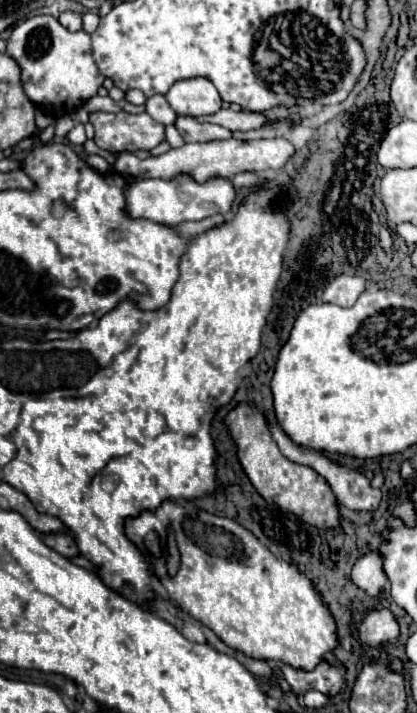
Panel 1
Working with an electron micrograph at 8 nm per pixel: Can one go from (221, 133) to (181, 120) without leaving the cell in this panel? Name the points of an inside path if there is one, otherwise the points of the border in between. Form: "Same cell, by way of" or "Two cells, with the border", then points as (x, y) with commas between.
Same cell, by way of (201, 129)

